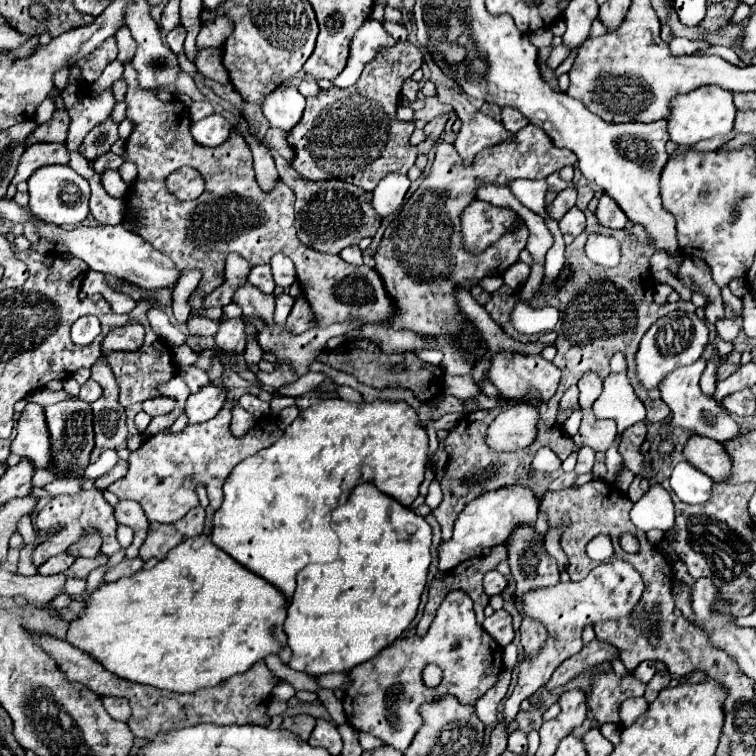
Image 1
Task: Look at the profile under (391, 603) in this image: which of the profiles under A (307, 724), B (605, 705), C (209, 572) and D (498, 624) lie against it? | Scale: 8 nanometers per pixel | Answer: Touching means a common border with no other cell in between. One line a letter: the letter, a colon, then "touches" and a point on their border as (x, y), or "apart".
A: apart
B: apart
C: touches (284, 622)
D: apart

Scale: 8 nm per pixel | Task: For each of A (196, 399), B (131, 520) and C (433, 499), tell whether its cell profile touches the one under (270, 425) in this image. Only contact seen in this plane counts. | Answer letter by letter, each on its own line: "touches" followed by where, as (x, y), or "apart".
A: touches (211, 418)
B: touches (139, 505)
C: apart

